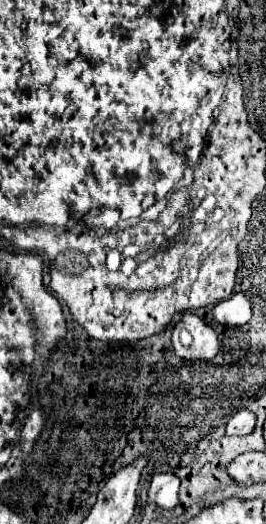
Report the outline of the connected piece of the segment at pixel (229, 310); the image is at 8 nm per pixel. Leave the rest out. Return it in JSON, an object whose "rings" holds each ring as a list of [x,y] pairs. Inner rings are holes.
{"rings":[[[234,293],[230,299],[220,301],[214,309],[212,309],[212,317],[214,321],[218,321],[220,325],[226,327],[242,327],[250,321],[250,301],[244,297],[244,293]]]}

